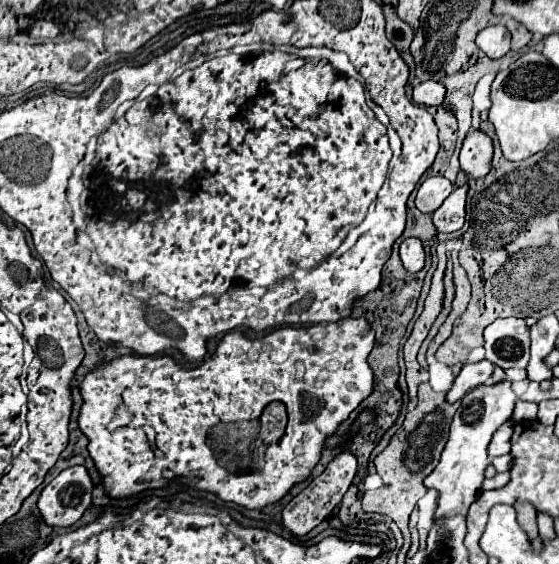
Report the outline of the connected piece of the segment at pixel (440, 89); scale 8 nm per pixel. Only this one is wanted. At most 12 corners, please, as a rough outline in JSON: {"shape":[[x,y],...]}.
{"shape":[[426,81],[414,87],[414,103],[444,103],[444,85]]}

